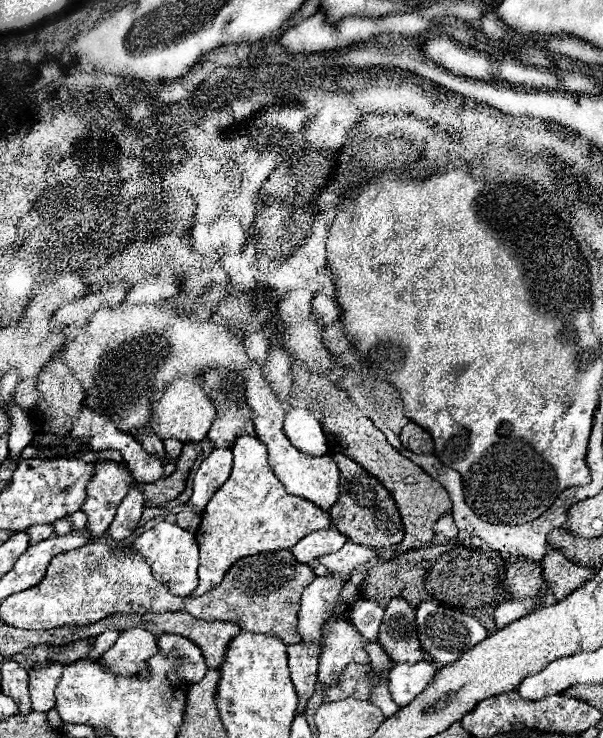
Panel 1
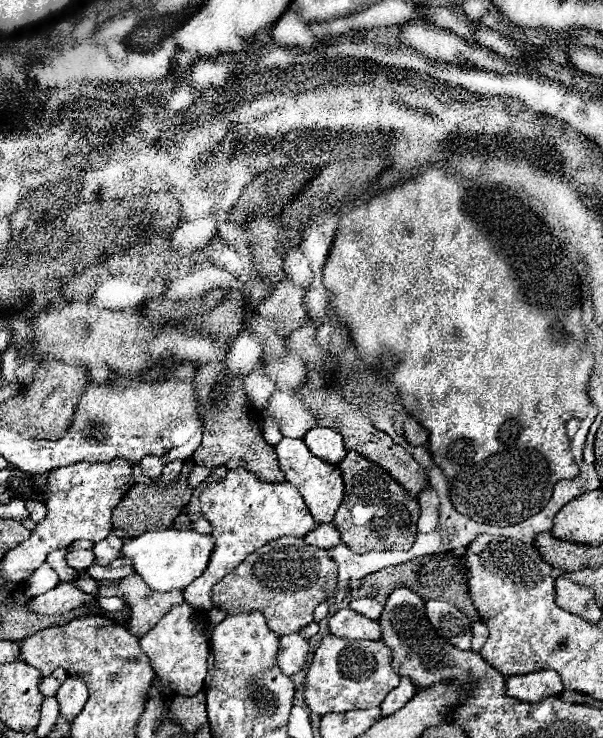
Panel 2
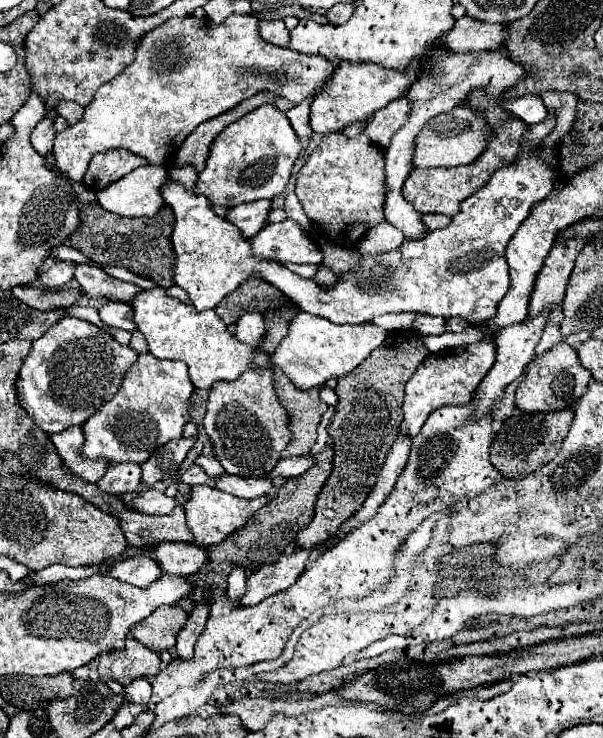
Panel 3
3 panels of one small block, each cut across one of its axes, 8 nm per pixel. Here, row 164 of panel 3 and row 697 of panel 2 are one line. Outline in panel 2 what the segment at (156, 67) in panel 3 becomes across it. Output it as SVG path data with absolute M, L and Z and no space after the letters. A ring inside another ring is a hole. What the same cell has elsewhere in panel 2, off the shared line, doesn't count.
M68 676L66 682L60 686L56 700L60 704L60 712L64 714L64 718L72 722L82 712L86 700L88 700L86 682L78 680L76 676Z

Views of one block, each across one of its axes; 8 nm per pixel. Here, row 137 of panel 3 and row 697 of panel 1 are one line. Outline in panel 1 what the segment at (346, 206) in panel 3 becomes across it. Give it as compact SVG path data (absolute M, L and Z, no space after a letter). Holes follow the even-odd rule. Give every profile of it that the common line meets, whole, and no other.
M350 664L344 668L342 680L324 692L324 700L342 700L346 696L358 696L358 698L368 698L368 688L372 688L372 678L370 678L370 666L358 666Z

